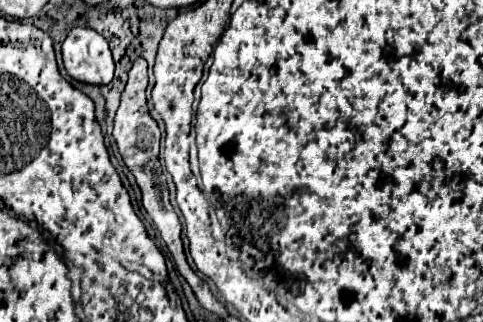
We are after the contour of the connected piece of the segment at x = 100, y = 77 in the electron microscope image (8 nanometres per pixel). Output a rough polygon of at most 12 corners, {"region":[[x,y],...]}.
{"region":[[74,28],[62,44],[70,78],[104,86],[114,78],[108,42]]}

